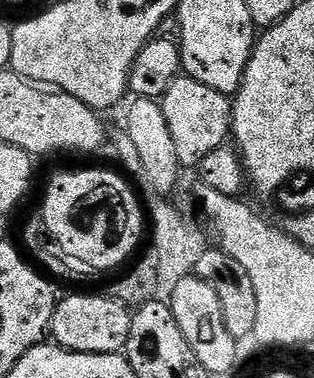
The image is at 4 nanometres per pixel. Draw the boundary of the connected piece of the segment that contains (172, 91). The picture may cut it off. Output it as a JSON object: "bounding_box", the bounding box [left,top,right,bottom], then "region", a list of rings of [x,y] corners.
{"bounding_box":[161,77,232,167],"region":[[[179,77],[169,88],[169,92],[165,92],[161,105],[165,112],[165,120],[169,124],[169,132],[173,136],[173,145],[177,148],[180,167],[202,167],[203,161],[224,145],[232,133],[232,99],[209,88],[209,84],[201,84],[201,80]]]}

